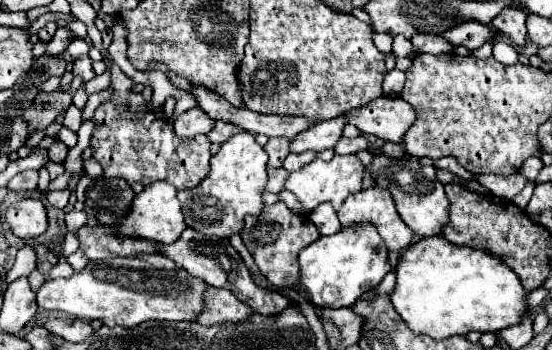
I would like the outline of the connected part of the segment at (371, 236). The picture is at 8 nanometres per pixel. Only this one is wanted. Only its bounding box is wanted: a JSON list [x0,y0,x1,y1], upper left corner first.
[299,225,391,307]

